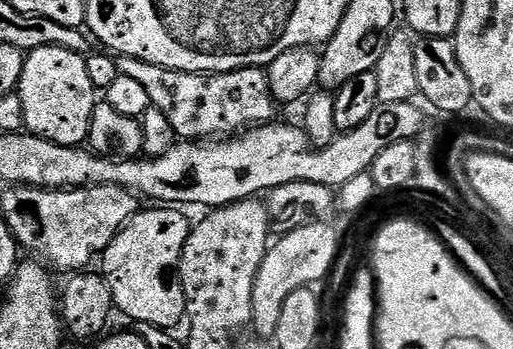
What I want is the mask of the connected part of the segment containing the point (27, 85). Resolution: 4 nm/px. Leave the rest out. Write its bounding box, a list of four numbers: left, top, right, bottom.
[19,46,95,147]

